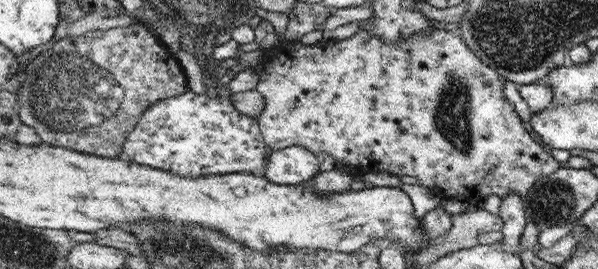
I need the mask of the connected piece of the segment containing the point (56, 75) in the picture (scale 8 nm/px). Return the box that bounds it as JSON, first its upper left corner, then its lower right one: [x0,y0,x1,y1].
[17,25,187,159]

